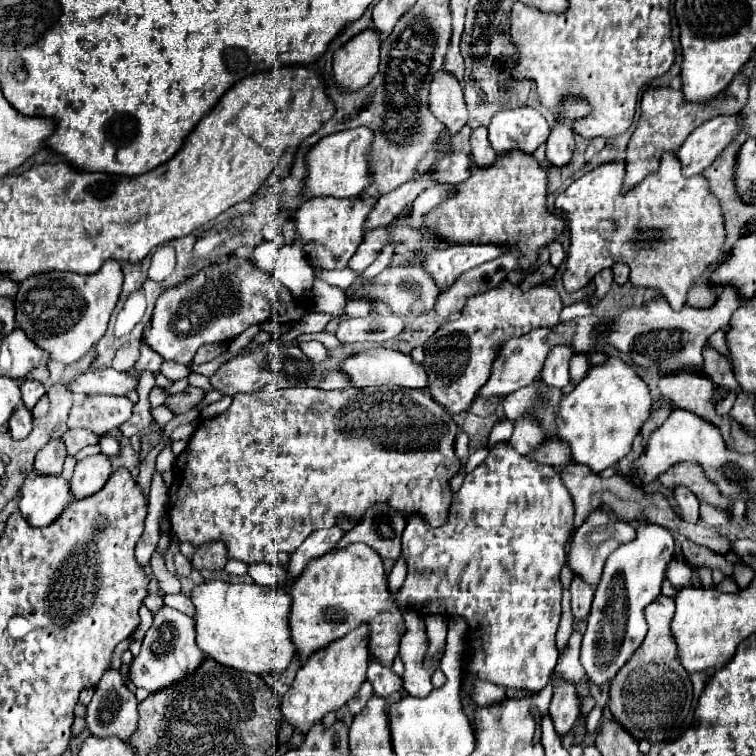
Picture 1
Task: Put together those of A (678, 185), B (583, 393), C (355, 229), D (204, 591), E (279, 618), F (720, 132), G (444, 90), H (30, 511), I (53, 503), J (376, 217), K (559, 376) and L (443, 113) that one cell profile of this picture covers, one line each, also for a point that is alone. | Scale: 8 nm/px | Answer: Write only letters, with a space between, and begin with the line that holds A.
A
B
C
D E
F
G L
H I
J
K

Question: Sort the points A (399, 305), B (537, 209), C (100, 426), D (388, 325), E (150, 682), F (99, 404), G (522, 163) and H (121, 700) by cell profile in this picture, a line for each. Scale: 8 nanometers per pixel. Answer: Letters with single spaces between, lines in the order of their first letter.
A
B G
C F
D
E
H

